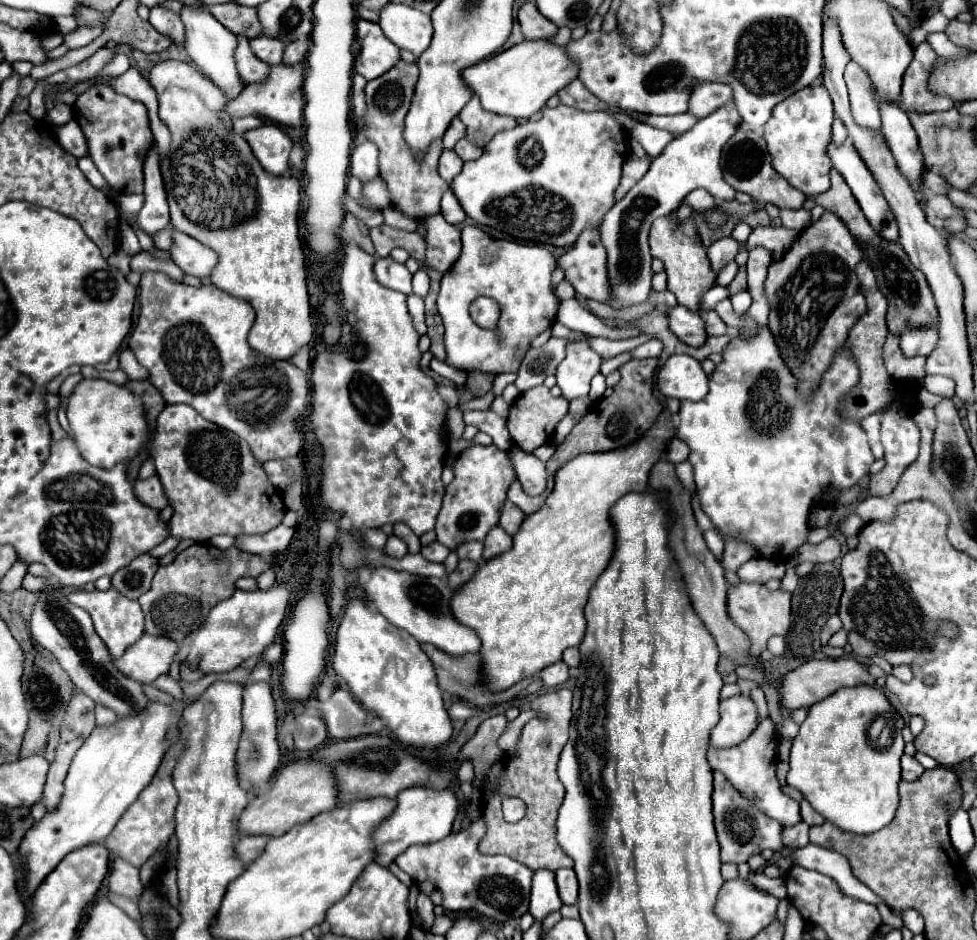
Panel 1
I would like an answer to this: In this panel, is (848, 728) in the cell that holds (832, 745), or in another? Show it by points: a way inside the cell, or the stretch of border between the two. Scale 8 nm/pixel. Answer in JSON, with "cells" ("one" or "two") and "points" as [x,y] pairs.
{"cells":"one","points":[[841,736]]}

